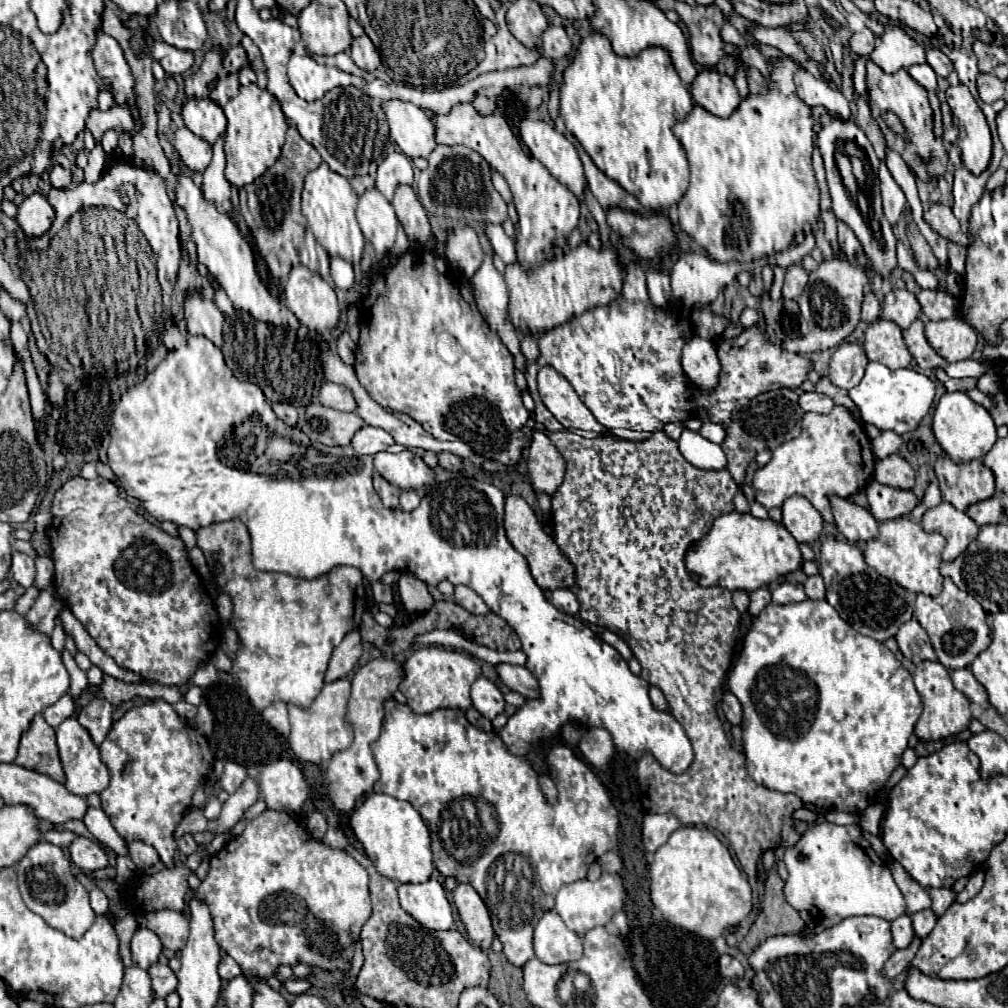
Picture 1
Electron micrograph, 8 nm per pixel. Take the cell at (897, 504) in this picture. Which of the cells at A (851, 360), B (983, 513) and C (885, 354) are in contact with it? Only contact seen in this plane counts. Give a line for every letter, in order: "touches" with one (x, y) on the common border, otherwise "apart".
A: apart
B: apart
C: apart

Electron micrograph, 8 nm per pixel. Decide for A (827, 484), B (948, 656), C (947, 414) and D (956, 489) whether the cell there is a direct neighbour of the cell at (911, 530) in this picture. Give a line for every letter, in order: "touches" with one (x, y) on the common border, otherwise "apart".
A: apart
B: touches (931, 595)
C: apart
D: apart

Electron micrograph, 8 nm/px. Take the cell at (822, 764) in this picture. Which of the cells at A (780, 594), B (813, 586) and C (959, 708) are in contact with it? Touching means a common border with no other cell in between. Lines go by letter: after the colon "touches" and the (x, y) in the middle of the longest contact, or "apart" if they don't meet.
A: touches (789, 603)
B: touches (815, 599)
C: touches (920, 699)

